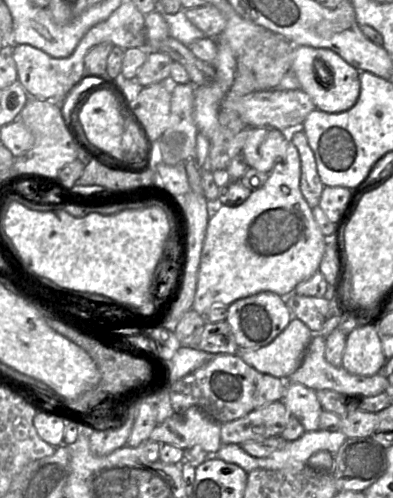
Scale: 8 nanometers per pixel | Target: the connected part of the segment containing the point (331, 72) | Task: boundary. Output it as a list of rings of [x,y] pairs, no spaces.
[[[294,45],[290,71],[293,71],[299,80],[300,89],[309,95],[316,109],[320,111],[344,112],[351,109],[359,98],[360,71],[330,49]]]

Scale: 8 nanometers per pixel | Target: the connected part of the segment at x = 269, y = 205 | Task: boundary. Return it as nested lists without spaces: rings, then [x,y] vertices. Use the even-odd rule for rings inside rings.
[[[288,141],[284,159],[277,162],[268,174],[266,183],[252,191],[239,206],[212,205],[206,236],[201,251],[197,288],[192,309],[204,316],[217,304],[229,306],[236,300],[260,292],[289,295],[296,286],[319,271],[327,240],[314,219],[300,190],[300,157],[297,148]]]

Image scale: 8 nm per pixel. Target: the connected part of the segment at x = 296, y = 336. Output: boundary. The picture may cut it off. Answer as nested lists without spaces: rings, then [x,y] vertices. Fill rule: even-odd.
[[[293,318],[288,326],[267,346],[258,349],[238,348],[236,355],[260,373],[279,379],[288,379],[300,367],[312,337],[313,332],[301,320]]]

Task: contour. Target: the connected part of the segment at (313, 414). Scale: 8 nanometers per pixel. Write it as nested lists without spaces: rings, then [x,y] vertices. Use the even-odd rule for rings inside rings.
[[[287,383],[283,403],[289,413],[295,416],[305,431],[318,431],[319,419],[323,411],[316,391],[299,383]]]

